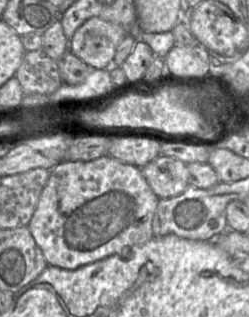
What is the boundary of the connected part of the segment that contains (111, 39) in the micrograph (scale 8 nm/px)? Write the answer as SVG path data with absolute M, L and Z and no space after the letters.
M91 17L75 31L69 51L91 68L111 70L116 49L127 34L117 23Z

